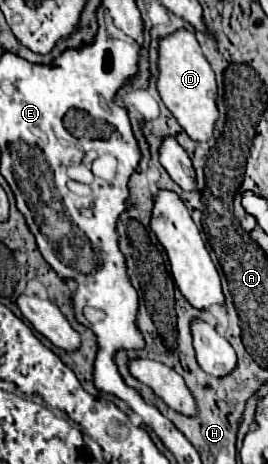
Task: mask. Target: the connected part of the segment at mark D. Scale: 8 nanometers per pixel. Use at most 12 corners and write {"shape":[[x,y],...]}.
{"shape":[[195,34],[159,40],[157,90],[193,140],[217,120],[215,74]]}

